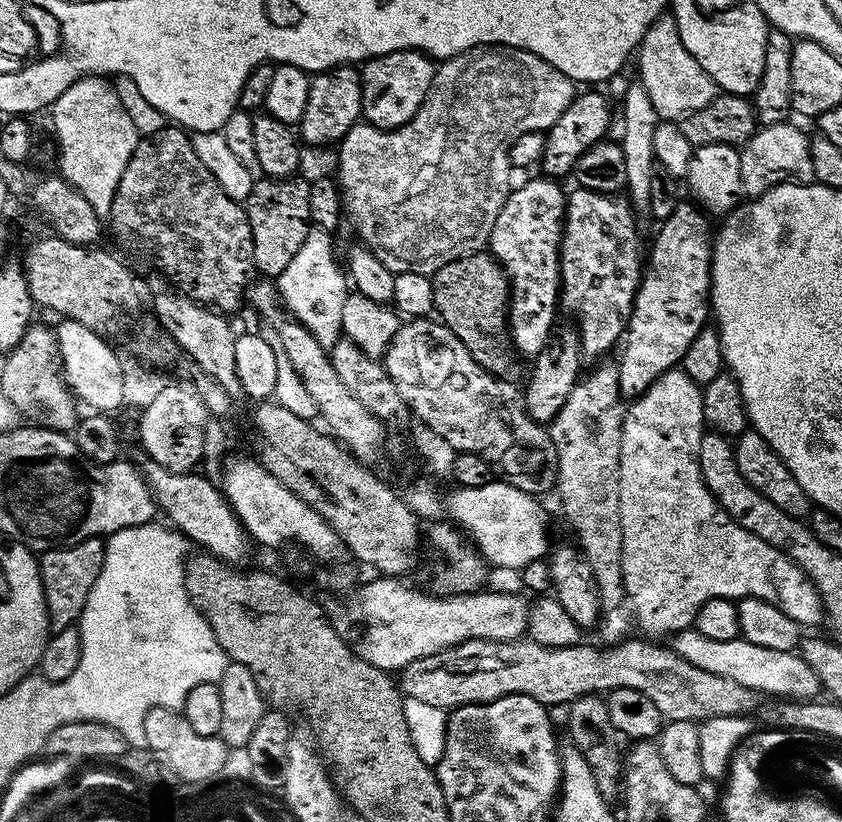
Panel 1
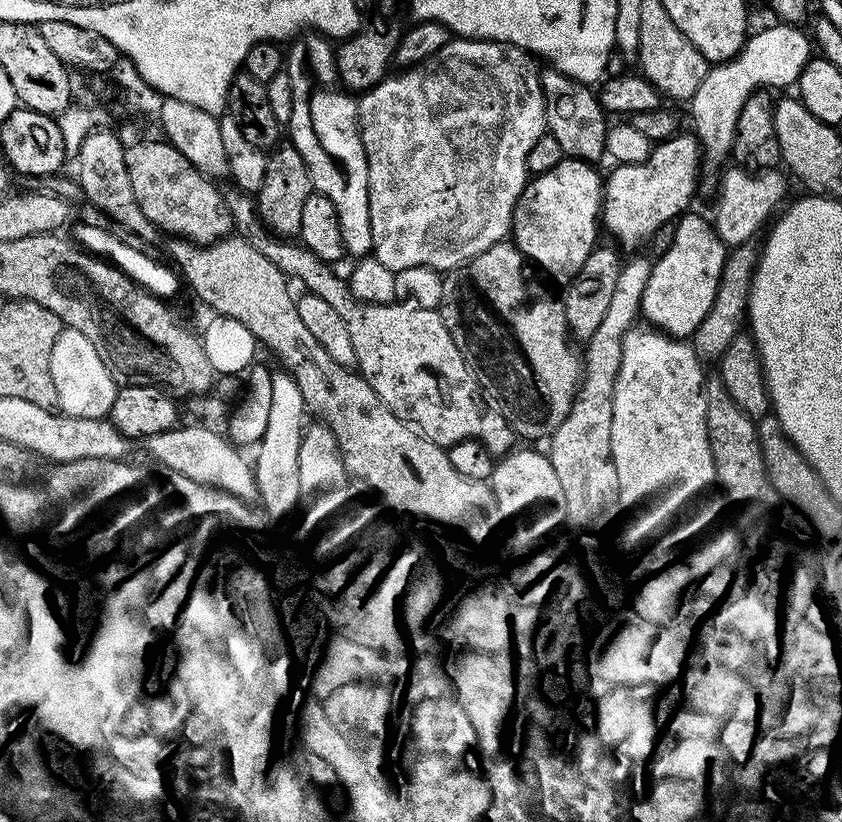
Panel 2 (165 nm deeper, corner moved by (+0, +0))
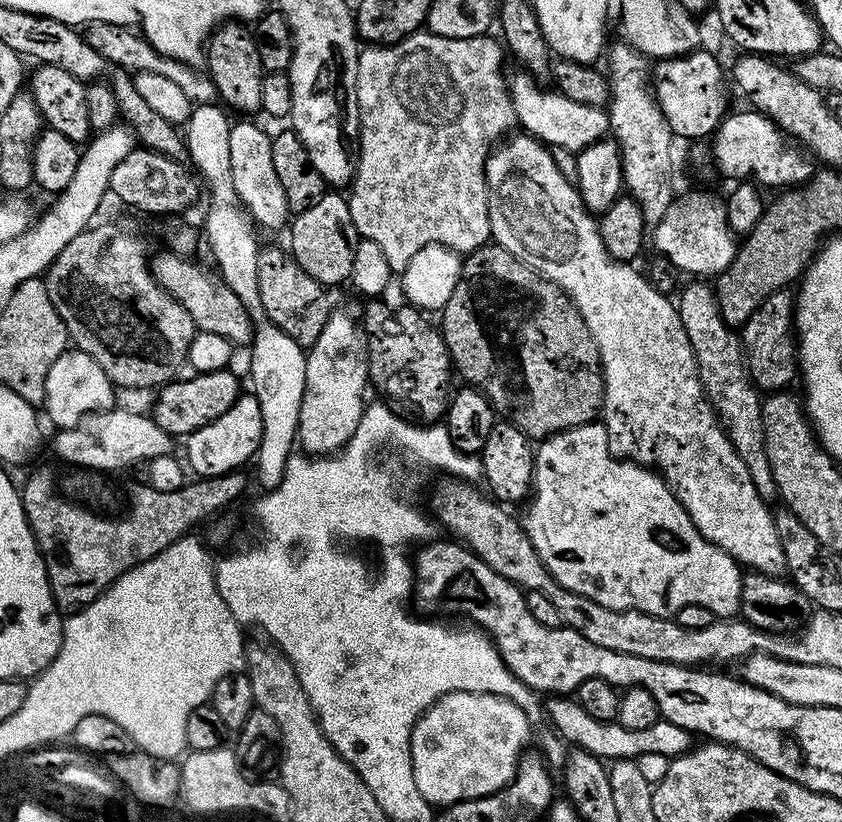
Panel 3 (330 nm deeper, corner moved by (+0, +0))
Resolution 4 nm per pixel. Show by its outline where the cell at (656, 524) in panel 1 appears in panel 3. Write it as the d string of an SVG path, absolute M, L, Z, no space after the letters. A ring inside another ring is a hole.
M527 134L513 135L505 139L503 143L493 150L484 163L484 177L488 187L488 213L490 214L491 239L500 244L514 258L518 258L526 266L530 266L533 272L543 276L546 280L552 280L561 290L569 296L576 304L576 309L582 314L590 334L600 351L600 365L604 371L604 407L602 409L602 423L604 431L608 434L608 450L613 456L627 458L636 464L654 466L655 471L660 473L660 477L668 483L668 489L682 502L686 514L690 514L690 522L702 535L714 546L718 546L726 554L730 554L737 564L753 572L765 572L768 576L780 576L786 569L786 558L782 554L782 542L778 538L776 529L776 517L773 509L760 497L758 490L754 490L754 482L750 482L750 470L742 463L742 458L734 450L728 435L724 433L724 427L720 425L716 418L716 413L712 410L712 405L708 402L708 397L704 394L704 387L700 381L700 375L696 369L696 359L694 350L690 346L690 338L686 338L686 330L682 326L679 307L667 295L659 293L651 285L647 275L643 271L635 272L631 263L623 260L616 260L608 253L606 246L602 246L600 237L600 225L597 217L589 212L580 197L580 189L576 184L566 182L562 170L554 166L554 158L551 151L535 136Z

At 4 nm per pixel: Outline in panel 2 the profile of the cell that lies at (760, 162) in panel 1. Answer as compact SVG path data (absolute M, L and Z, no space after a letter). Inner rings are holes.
M740 166L733 167L725 174L724 181L720 184L720 197L716 200L716 218L714 217L715 231L728 246L749 243L753 239L752 235L760 227L763 229L769 223L773 213L785 203L785 173L783 171L767 170L755 172L747 171Z

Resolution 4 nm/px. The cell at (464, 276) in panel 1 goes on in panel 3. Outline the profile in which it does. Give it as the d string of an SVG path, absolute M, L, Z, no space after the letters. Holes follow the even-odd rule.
M489 242L475 248L463 257L460 266L458 286L454 286L454 294L450 294L450 302L442 310L438 327L448 347L448 357L451 358L455 371L465 376L471 387L480 389L484 396L491 402L497 417L503 418L507 423L522 430L524 435L533 441L543 441L544 437L552 436L556 432L565 432L571 428L577 428L583 424L591 424L601 415L604 407L604 371L600 365L600 351L582 318L582 314L576 309L576 304L565 294L552 280L546 280L533 272L530 266L526 266L510 250L495 242Z

